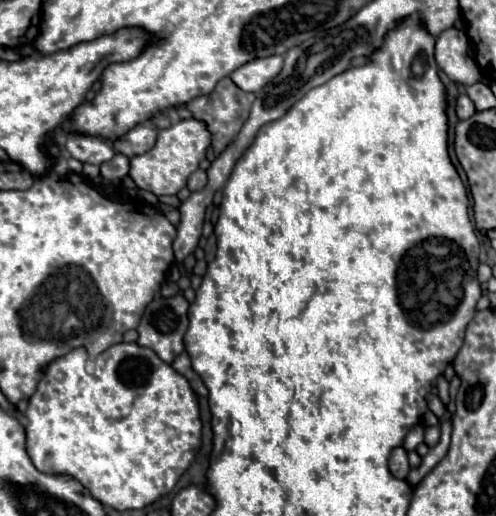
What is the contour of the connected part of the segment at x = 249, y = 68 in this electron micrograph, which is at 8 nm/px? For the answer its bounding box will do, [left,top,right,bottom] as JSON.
[230,56,282,92]

